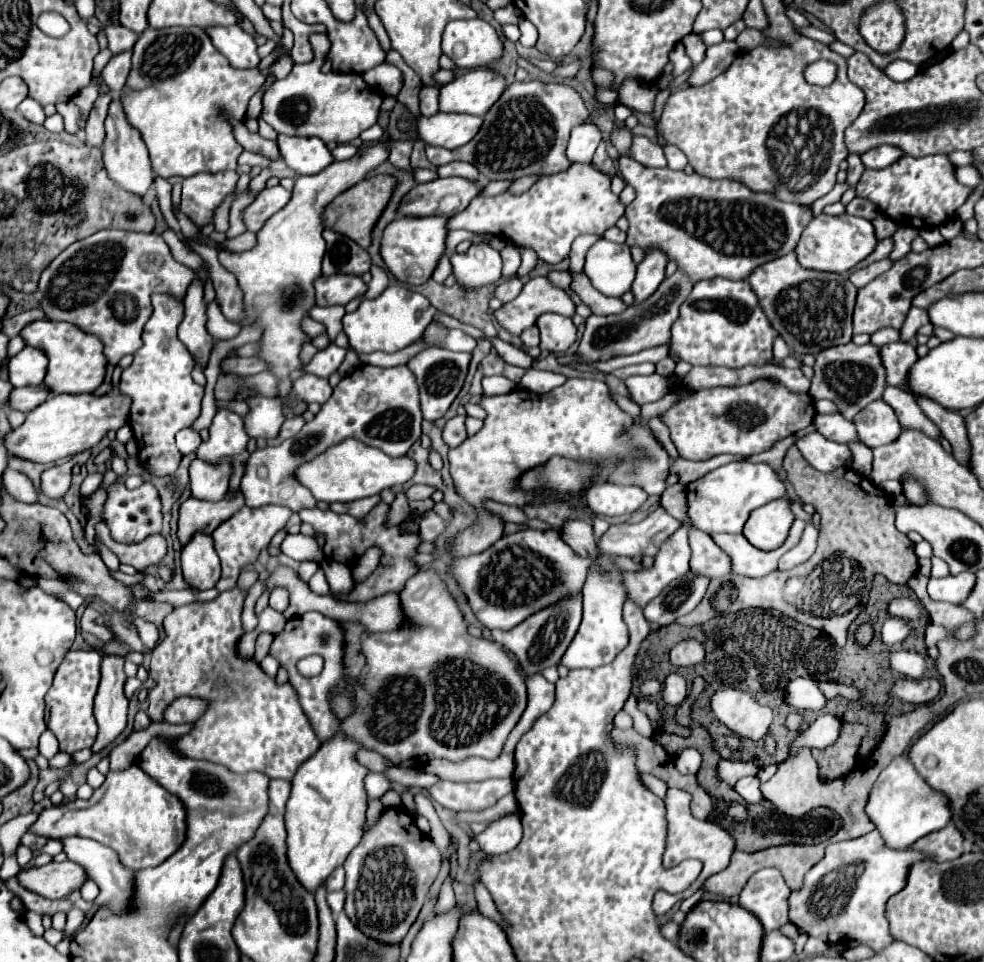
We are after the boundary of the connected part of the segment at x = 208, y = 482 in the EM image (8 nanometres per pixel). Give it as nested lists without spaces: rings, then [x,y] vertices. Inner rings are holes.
[[[195,458],[189,466],[189,478],[191,478],[191,496],[197,500],[223,500],[229,488],[229,476],[231,476],[231,466],[227,460],[223,464],[207,464],[199,458]]]

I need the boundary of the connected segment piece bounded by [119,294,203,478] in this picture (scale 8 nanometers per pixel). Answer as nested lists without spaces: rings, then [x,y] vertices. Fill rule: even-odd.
[[[171,294],[153,296],[153,314],[143,330],[143,346],[135,352],[135,360],[121,374],[121,392],[131,396],[129,426],[139,442],[137,462],[153,476],[171,476],[179,468],[183,454],[175,446],[175,434],[181,428],[189,428],[201,414],[203,386],[195,384],[191,370],[195,366],[193,356],[185,344],[177,340],[177,326],[183,320],[183,300],[175,300]]]

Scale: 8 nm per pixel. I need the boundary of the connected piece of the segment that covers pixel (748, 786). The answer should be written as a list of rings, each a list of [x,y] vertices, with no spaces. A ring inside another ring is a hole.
[[[747,776],[747,778],[741,778],[737,784],[735,784],[735,790],[749,802],[749,804],[757,804],[763,800],[763,794],[759,790],[759,778],[757,776]]]

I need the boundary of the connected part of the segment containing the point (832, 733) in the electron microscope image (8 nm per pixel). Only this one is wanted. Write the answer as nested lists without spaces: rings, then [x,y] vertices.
[[[825,714],[819,716],[809,728],[801,730],[799,736],[791,742],[789,746],[789,758],[795,756],[801,748],[809,748],[809,750],[823,750],[835,744],[835,738],[839,738],[839,730],[841,730],[841,720]]]

